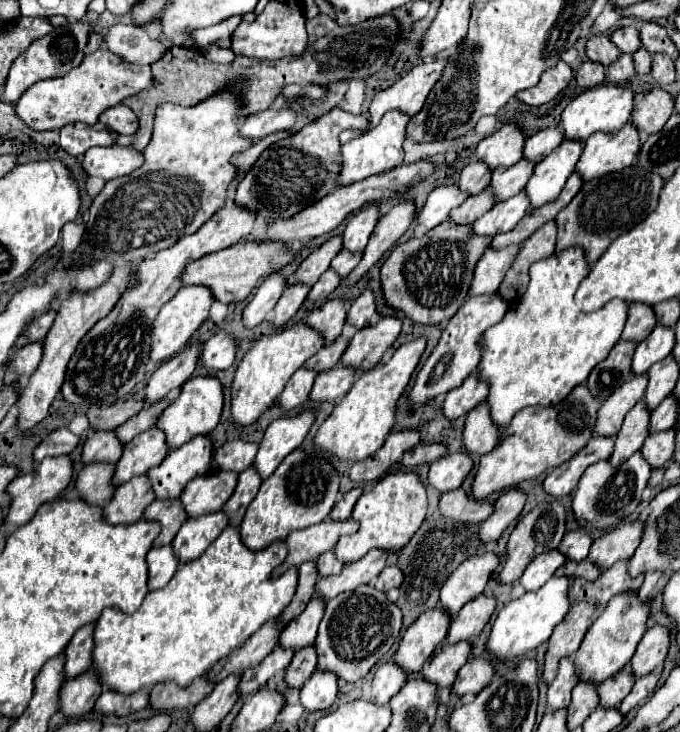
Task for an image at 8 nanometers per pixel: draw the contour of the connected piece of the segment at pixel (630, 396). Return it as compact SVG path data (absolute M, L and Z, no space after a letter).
M636 375L630 381L626 381L620 389L616 389L600 407L598 421L594 427L594 435L614 437L624 421L624 415L644 397L648 385L648 375Z

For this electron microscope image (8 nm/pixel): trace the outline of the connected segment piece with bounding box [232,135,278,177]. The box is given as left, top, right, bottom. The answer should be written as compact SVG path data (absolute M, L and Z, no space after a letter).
M268 135L268 137L260 139L260 141L256 141L256 143L254 143L252 147L248 147L246 151L236 153L236 155L232 157L232 165L236 167L236 177L246 175L246 173L248 173L248 169L252 167L252 163L260 157L260 153L262 153L268 145L272 145L276 139L278 139L276 135Z

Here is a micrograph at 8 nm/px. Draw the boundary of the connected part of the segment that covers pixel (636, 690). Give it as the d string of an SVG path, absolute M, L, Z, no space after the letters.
M654 671L654 673L648 673L648 675L644 675L644 677L636 679L632 691L630 691L628 697L620 703L618 709L620 709L622 713L628 713L630 709L634 709L640 701L644 701L644 699L646 699L654 689L656 689L658 679L660 679L660 671Z

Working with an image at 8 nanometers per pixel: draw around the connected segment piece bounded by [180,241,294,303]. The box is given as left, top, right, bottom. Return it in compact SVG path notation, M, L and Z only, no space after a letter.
M240 241L238 245L232 245L224 251L216 251L210 255L204 255L202 259L190 263L180 275L182 285L204 285L212 291L212 297L222 303L242 301L248 297L248 293L258 285L258 281L270 273L276 273L286 263L294 259L294 251L290 245L282 243L256 243L256 241Z

